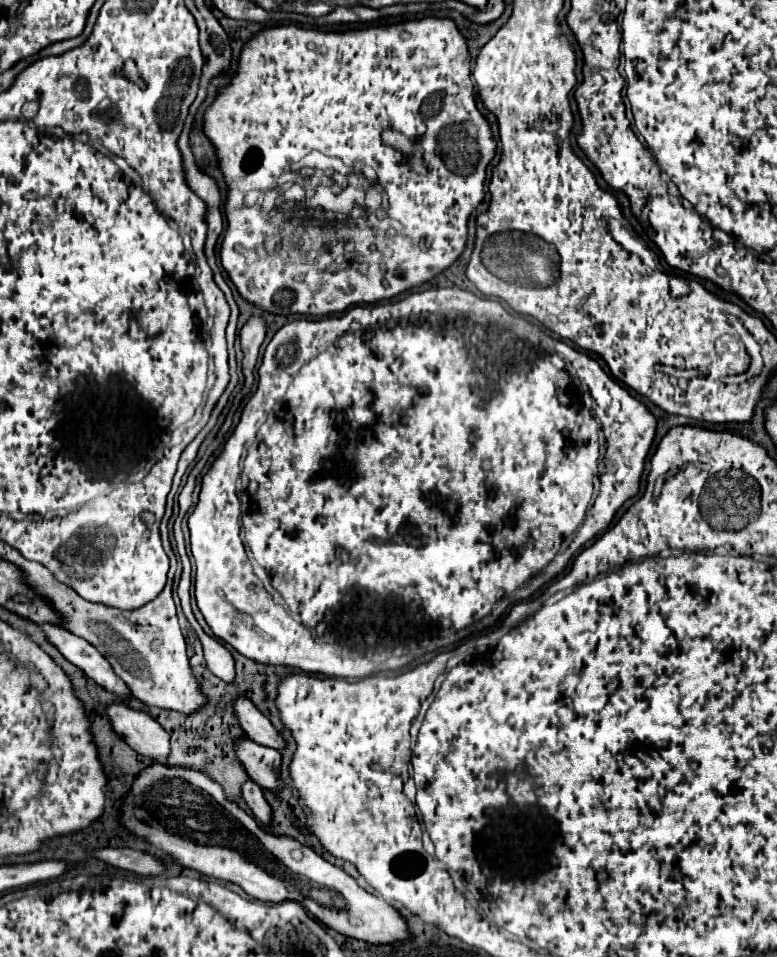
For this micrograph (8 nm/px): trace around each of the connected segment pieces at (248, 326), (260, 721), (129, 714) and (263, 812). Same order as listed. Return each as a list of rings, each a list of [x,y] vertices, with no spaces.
[[[252,316],[240,330],[240,348],[244,352],[244,358],[242,358],[242,374],[244,374],[244,386],[242,386],[242,392],[248,394],[250,388],[252,388],[252,382],[254,382],[254,366],[256,366],[256,360],[258,360],[258,352],[260,352],[260,346],[264,342],[264,336],[266,336],[266,324],[260,316]]]
[[[238,698],[234,704],[234,710],[240,716],[238,718],[240,726],[244,728],[244,732],[248,734],[250,740],[276,748],[276,750],[286,748],[286,740],[278,734],[278,730],[272,726],[272,722],[264,714],[260,714],[252,702],[248,702],[248,698]]]
[[[122,702],[112,704],[108,716],[114,730],[136,750],[136,754],[152,758],[158,764],[168,764],[170,736],[154,718],[144,712],[134,712]]]
[[[246,782],[242,786],[242,798],[246,800],[246,804],[250,806],[250,810],[254,812],[254,816],[262,822],[262,824],[270,824],[272,822],[272,808],[268,806],[262,788],[256,782]]]

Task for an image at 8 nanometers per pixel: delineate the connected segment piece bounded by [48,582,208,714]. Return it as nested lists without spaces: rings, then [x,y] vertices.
[[[170,582],[166,590],[156,596],[156,600],[132,612],[120,612],[104,604],[88,602],[70,586],[68,592],[60,592],[60,588],[52,592],[52,588],[48,588],[48,598],[56,608],[60,608],[60,614],[64,616],[64,620],[68,620],[68,624],[72,624],[72,628],[76,628],[76,632],[84,632],[88,624],[108,624],[108,628],[112,628],[112,632],[120,636],[120,652],[112,652],[108,644],[96,644],[96,640],[92,640],[92,646],[96,646],[98,652],[108,658],[114,672],[132,688],[132,694],[144,704],[162,710],[174,710],[180,714],[194,714],[208,704],[208,698],[200,692],[200,682],[194,676],[186,656],[186,642],[178,626]]]

